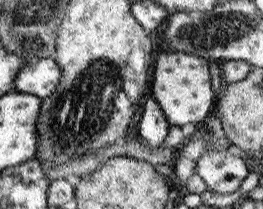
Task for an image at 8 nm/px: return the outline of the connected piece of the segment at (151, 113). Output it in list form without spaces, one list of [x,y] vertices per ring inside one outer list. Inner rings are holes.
[[[150,94],[138,123],[138,131],[142,141],[152,150],[158,150],[164,146],[165,137],[168,135],[169,126],[167,116],[159,106],[158,100]]]

